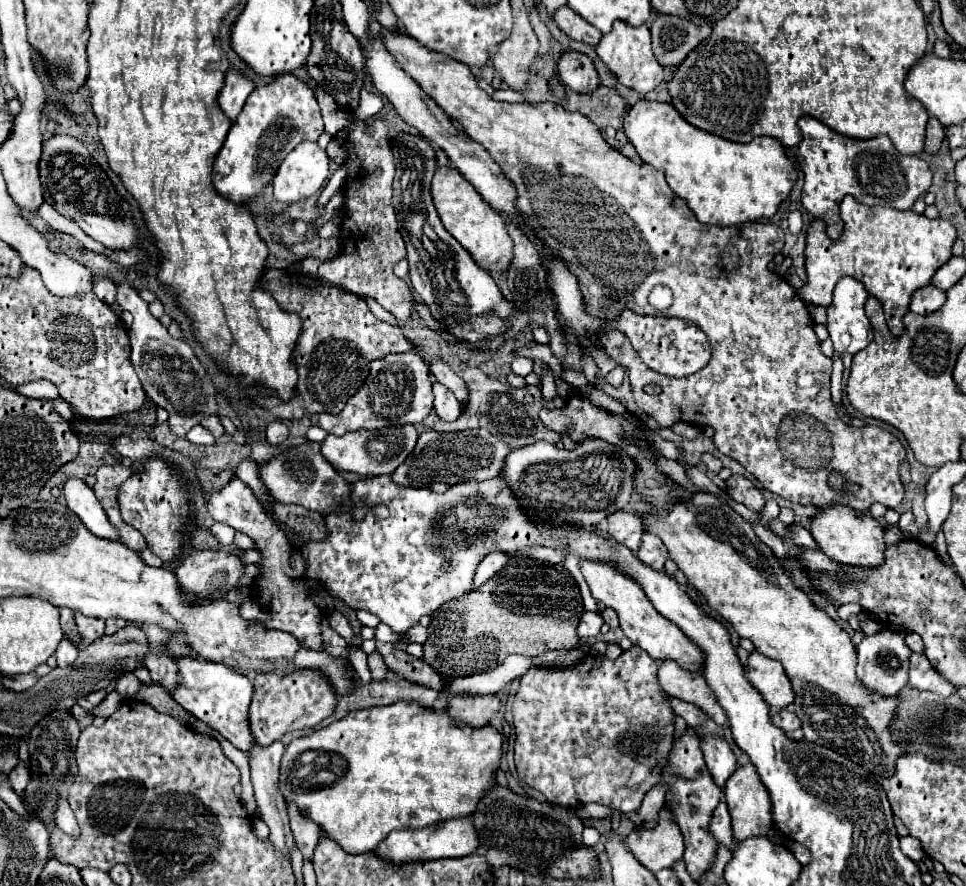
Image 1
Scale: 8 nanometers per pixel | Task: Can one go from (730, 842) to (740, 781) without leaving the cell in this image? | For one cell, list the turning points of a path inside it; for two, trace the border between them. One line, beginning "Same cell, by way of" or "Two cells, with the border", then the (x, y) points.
Two cells, with the border (723, 798), (727, 803), (728, 811), (730, 812), (732, 831), (737, 842)

